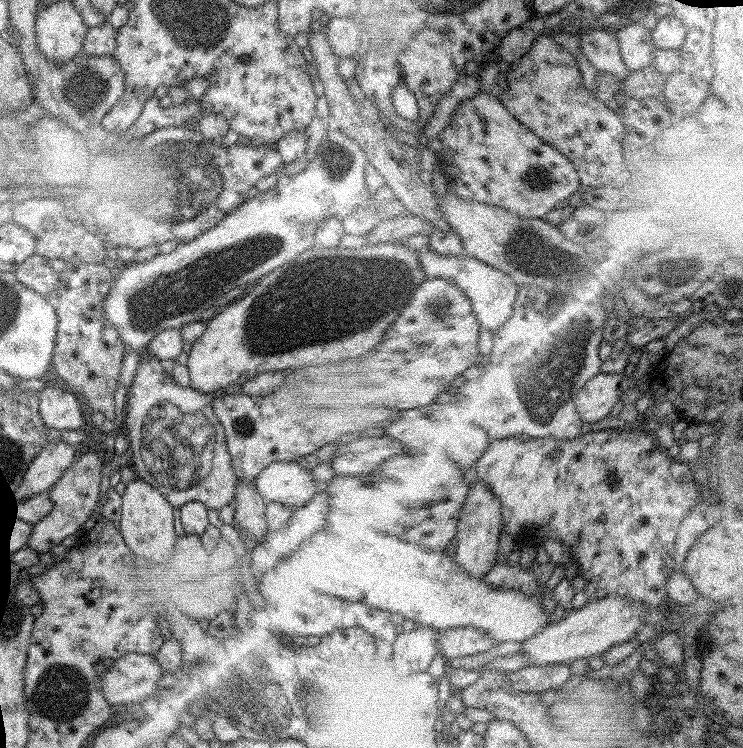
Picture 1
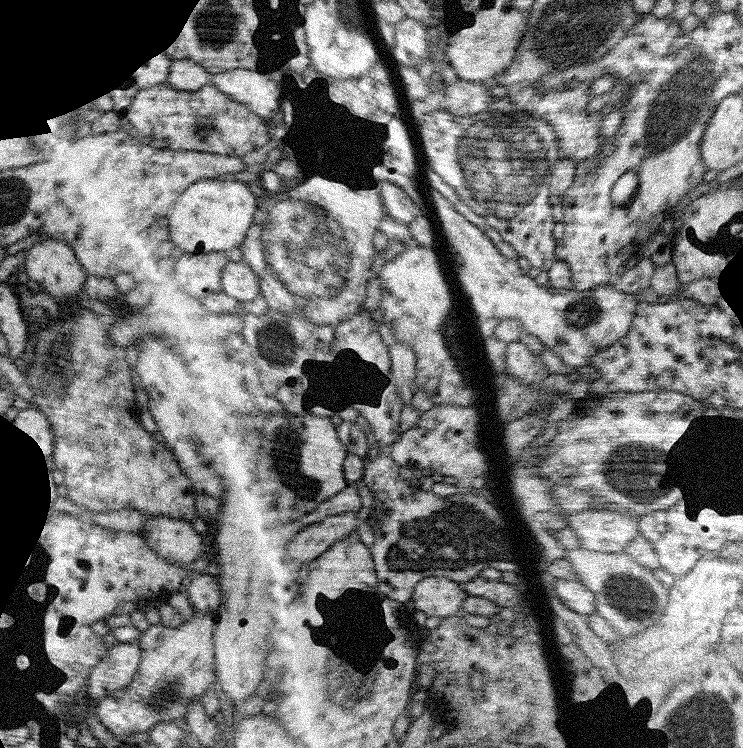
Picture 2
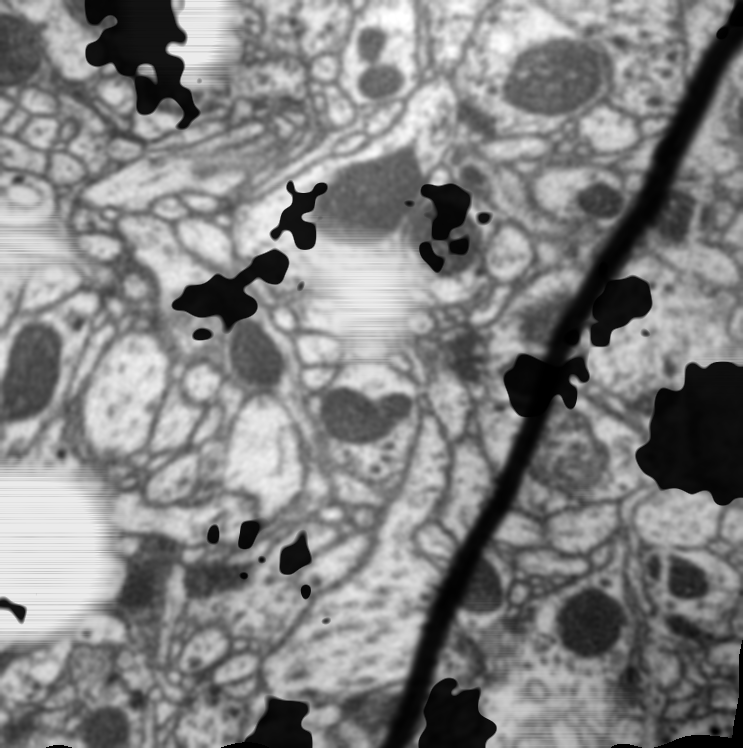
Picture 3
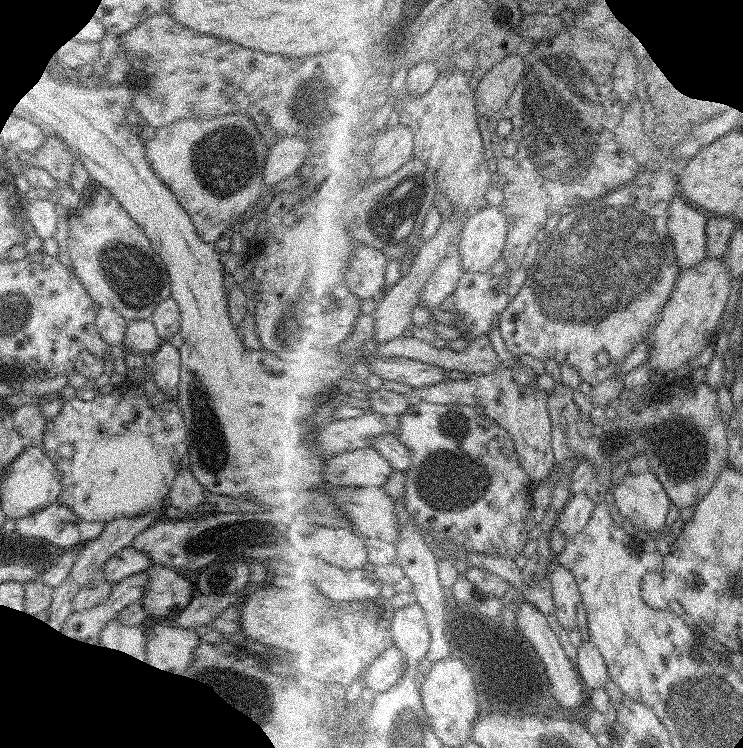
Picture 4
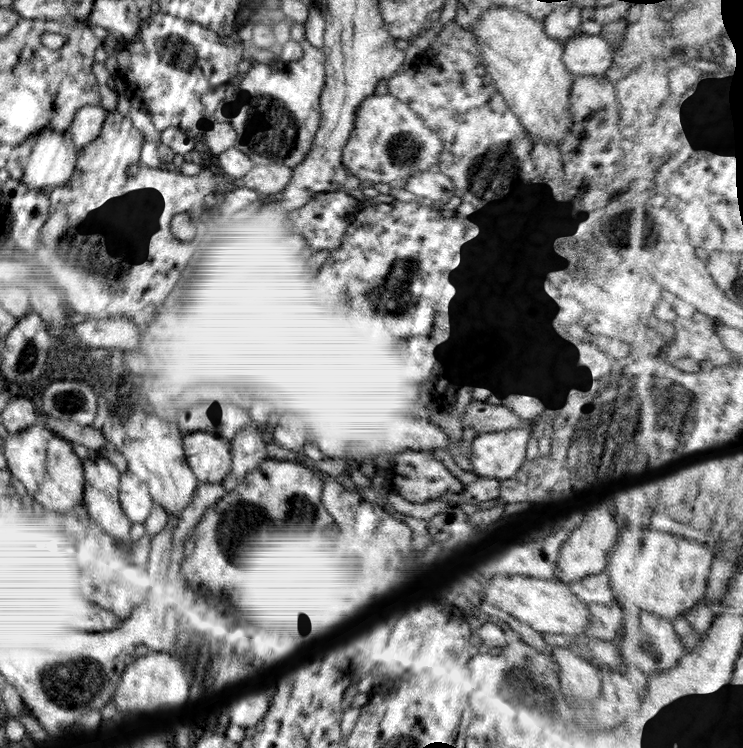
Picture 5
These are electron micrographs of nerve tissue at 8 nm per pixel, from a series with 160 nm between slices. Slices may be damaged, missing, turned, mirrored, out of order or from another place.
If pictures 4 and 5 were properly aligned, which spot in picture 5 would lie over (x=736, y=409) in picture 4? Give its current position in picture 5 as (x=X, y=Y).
(x=474, y=667)

